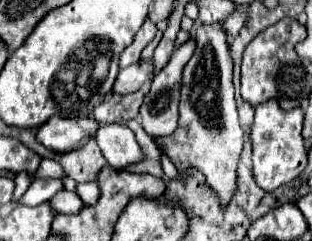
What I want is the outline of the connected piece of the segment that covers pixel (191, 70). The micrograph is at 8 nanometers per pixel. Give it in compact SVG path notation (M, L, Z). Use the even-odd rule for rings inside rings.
M197 26L197 50L187 62L181 80L179 126L159 144L179 172L197 168L209 188L217 194L221 206L227 206L237 190L237 166L243 152L243 128L233 98L233 62L229 56L227 36L221 26Z

